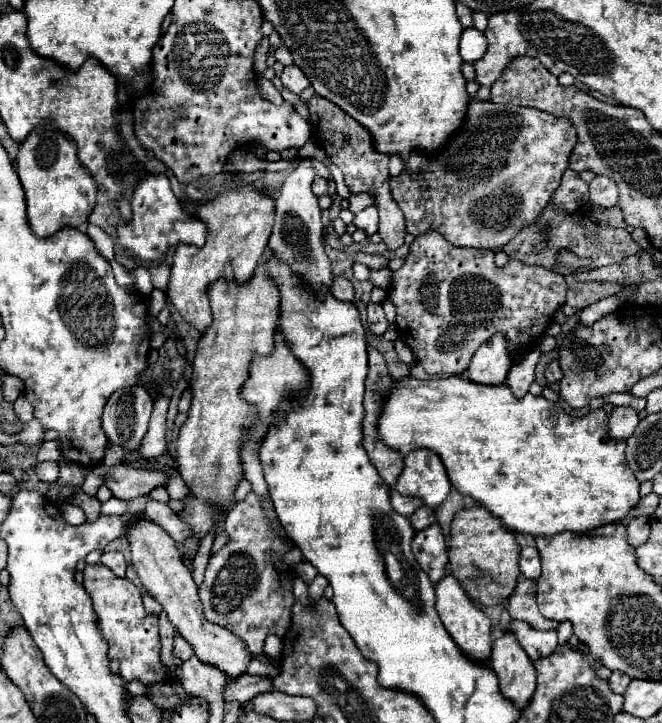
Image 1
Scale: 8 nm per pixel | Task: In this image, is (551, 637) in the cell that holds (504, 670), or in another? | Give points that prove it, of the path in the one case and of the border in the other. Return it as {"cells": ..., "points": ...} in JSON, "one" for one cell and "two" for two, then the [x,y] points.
{"cells":"two","points":[[508,631],[515,635],[521,648],[534,661]]}

